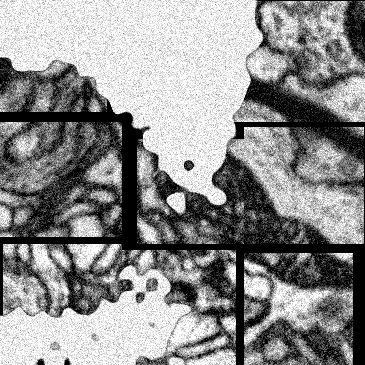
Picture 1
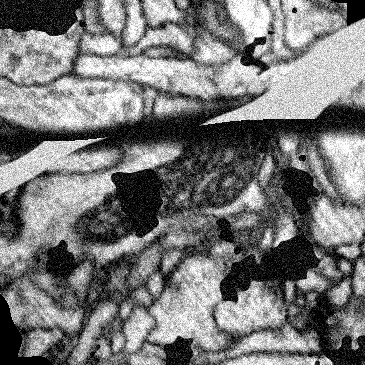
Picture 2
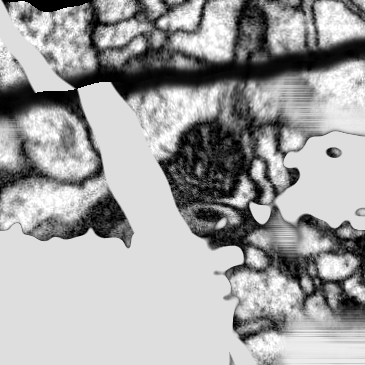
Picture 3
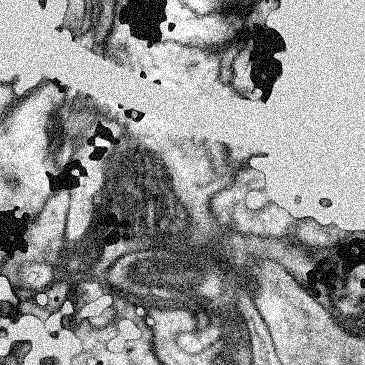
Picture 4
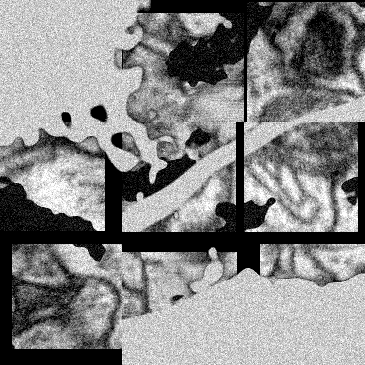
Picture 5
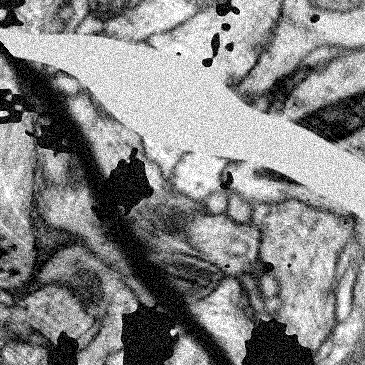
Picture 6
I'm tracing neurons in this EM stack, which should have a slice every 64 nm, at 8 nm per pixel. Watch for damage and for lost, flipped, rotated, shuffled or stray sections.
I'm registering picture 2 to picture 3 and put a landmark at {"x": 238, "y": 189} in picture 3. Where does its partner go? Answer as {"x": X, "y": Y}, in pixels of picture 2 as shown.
{"x": 242, "y": 196}

